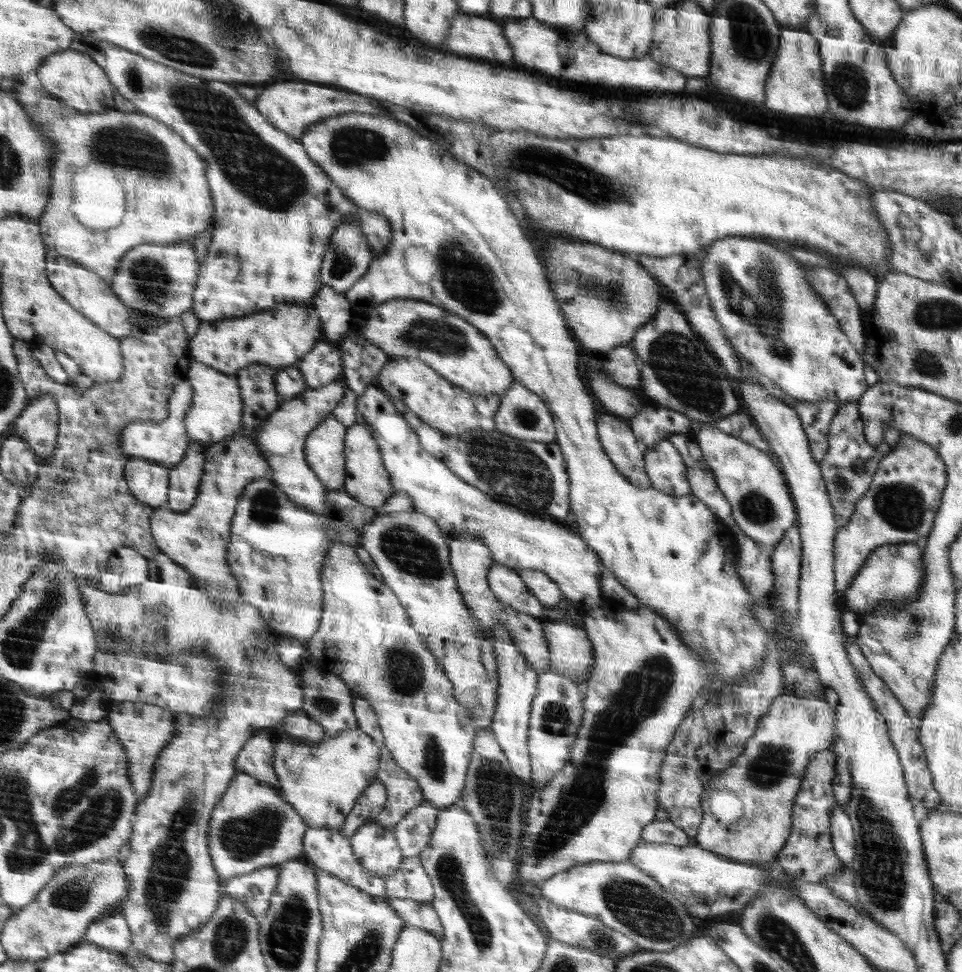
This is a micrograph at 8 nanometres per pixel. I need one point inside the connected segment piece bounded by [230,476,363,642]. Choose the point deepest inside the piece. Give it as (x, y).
(278, 547)

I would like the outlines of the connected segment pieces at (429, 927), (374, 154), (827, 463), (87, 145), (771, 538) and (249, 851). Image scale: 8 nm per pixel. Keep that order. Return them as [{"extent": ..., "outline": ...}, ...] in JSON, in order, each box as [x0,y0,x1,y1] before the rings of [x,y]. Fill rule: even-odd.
[{"extent":[386,896,446,942],"outline":[[[391,896],[386,897],[386,900],[391,902],[391,906],[403,918],[406,926],[426,929],[434,937],[438,937],[441,942],[443,941],[446,934],[443,932],[443,924],[432,903],[425,904],[416,900],[392,898]]]},{"extent":[299,113,771,692],"outline":[[[348,113],[331,117],[330,119],[322,119],[318,123],[312,124],[312,128],[308,128],[299,140],[303,143],[304,148],[307,149],[308,155],[315,161],[320,168],[326,170],[328,176],[339,185],[343,192],[346,193],[348,199],[355,201],[360,208],[368,211],[376,211],[379,214],[387,217],[391,222],[391,227],[394,229],[394,238],[391,246],[387,249],[386,254],[372,260],[368,270],[361,276],[344,294],[348,297],[348,302],[358,307],[361,312],[367,311],[379,304],[386,303],[392,299],[414,299],[428,301],[430,304],[440,305],[448,312],[456,313],[456,315],[464,317],[464,320],[471,322],[480,332],[492,340],[492,344],[496,344],[496,348],[500,348],[500,357],[508,364],[512,364],[512,372],[516,372],[515,382],[520,382],[527,385],[532,392],[535,392],[539,397],[547,403],[548,408],[551,409],[552,417],[554,418],[555,428],[558,432],[557,444],[563,452],[563,456],[567,462],[567,472],[570,480],[570,498],[571,498],[571,512],[577,521],[577,531],[583,537],[591,549],[594,549],[599,554],[601,565],[608,568],[614,573],[616,580],[626,587],[630,593],[634,593],[640,605],[652,607],[656,612],[672,623],[676,627],[676,631],[680,632],[684,643],[691,649],[695,649],[700,653],[706,663],[710,663],[714,667],[714,680],[708,682],[707,687],[711,687],[713,692],[723,692],[724,687],[730,687],[732,683],[736,683],[738,679],[746,677],[750,671],[756,671],[758,667],[764,664],[764,658],[767,656],[769,650],[769,640],[771,633],[767,631],[762,624],[756,622],[755,604],[748,588],[743,584],[742,578],[735,566],[734,560],[734,536],[725,526],[723,521],[701,501],[693,495],[672,496],[671,494],[660,492],[654,488],[639,488],[632,485],[630,481],[612,464],[611,458],[607,456],[604,451],[603,444],[599,440],[598,430],[598,404],[594,400],[594,396],[590,394],[591,385],[586,382],[586,376],[580,370],[580,344],[575,337],[575,333],[570,332],[567,327],[567,319],[563,315],[560,308],[558,297],[555,296],[555,291],[551,287],[550,281],[547,279],[547,269],[540,264],[536,250],[532,248],[532,244],[528,242],[524,231],[527,230],[524,221],[518,220],[511,211],[510,205],[506,198],[499,192],[498,188],[492,181],[479,169],[475,169],[472,165],[460,161],[450,148],[436,142],[429,137],[422,136],[417,133],[415,129],[410,128],[406,123],[394,120],[390,116],[376,116],[368,114]],[[410,246],[426,246],[432,254],[436,254],[440,258],[440,276],[434,276],[428,284],[418,284],[416,280],[412,280],[404,268],[404,252]],[[644,504],[652,510],[652,516],[644,512]]]},{"extent":[820,402,899,528],"outline":[[[856,402],[840,403],[826,434],[828,449],[824,459],[820,462],[823,480],[827,484],[827,490],[834,505],[838,528],[848,524],[859,500],[868,491],[868,488],[871,488],[883,457],[887,456],[899,443],[899,434],[898,430],[887,428],[882,443],[879,446],[871,445],[867,441],[866,425],[863,422],[862,414],[859,412],[859,405]]]},{"extent":[39,105,217,282],"outline":[[[60,105],[58,108],[58,121],[54,126],[46,127],[44,136],[56,141],[55,182],[52,188],[52,200],[48,210],[39,223],[43,229],[47,248],[52,252],[60,252],[73,258],[78,264],[98,272],[111,282],[118,276],[120,264],[124,256],[141,244],[172,244],[200,236],[217,224],[215,196],[212,194],[211,184],[208,180],[210,169],[197,148],[188,144],[188,141],[177,133],[175,129],[142,113],[126,113],[118,109],[100,113],[82,113],[68,106]],[[88,166],[103,166],[114,168],[123,182],[127,192],[127,207],[124,221],[116,228],[108,230],[94,230],[82,223],[75,216],[73,204],[76,201],[74,192],[74,179],[80,169]]]},{"extent":[695,424,798,548],"outline":[[[702,424],[702,427],[695,427],[695,437],[702,458],[715,475],[717,488],[730,503],[740,530],[754,542],[768,544],[772,548],[778,546],[787,531],[798,523],[798,510],[794,510],[795,501],[788,492],[790,486],[786,486],[786,480],[774,460],[754,445],[715,426]]]},{"extent":[211,773,309,881],"outline":[[[239,773],[228,788],[223,802],[212,816],[211,849],[215,857],[216,867],[220,878],[230,881],[232,877],[248,874],[254,871],[281,864],[290,859],[303,856],[303,838],[309,826],[303,817],[294,811],[294,807],[283,797],[281,791],[272,785],[256,779],[246,773]]]}]

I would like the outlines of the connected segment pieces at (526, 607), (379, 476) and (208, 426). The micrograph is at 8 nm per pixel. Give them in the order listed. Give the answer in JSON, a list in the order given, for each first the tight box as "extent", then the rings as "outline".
[{"extent":[488,564,545,619],"outline":[[[495,564],[488,572],[491,591],[506,606],[518,612],[543,619],[545,606],[539,597],[528,588],[519,571]]]},{"extent":[345,425,396,515],"outline":[[[353,425],[352,427],[348,427],[345,430],[345,454],[346,454],[346,476],[350,480],[349,482],[349,490],[352,493],[352,496],[354,499],[358,500],[360,504],[364,504],[364,506],[370,506],[372,510],[378,510],[380,515],[380,508],[384,506],[384,503],[386,503],[388,500],[390,500],[392,495],[396,494],[394,483],[391,481],[391,474],[387,471],[386,465],[383,463],[383,456],[382,456],[382,450],[379,449],[379,444],[374,440],[374,437],[372,436],[370,430],[366,428],[364,425]]]},{"extent":[188,360,243,447],"outline":[[[194,360],[189,374],[194,385],[195,407],[188,417],[188,429],[195,442],[202,442],[207,447],[214,446],[222,440],[230,440],[243,427],[243,396],[240,380],[234,375],[227,375],[212,365]]]}]

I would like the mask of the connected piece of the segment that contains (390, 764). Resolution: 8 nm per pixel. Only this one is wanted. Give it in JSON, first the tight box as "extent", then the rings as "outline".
{"extent":[339,746,426,839],"outline":[[[384,746],[378,779],[359,796],[358,802],[347,816],[343,830],[340,830],[339,833],[349,839],[358,828],[372,823],[378,823],[384,828],[393,830],[408,812],[424,802],[426,802],[426,797],[423,795],[423,789],[420,788],[418,781],[407,772],[407,769],[400,768],[400,765],[395,763],[391,752]]]}

